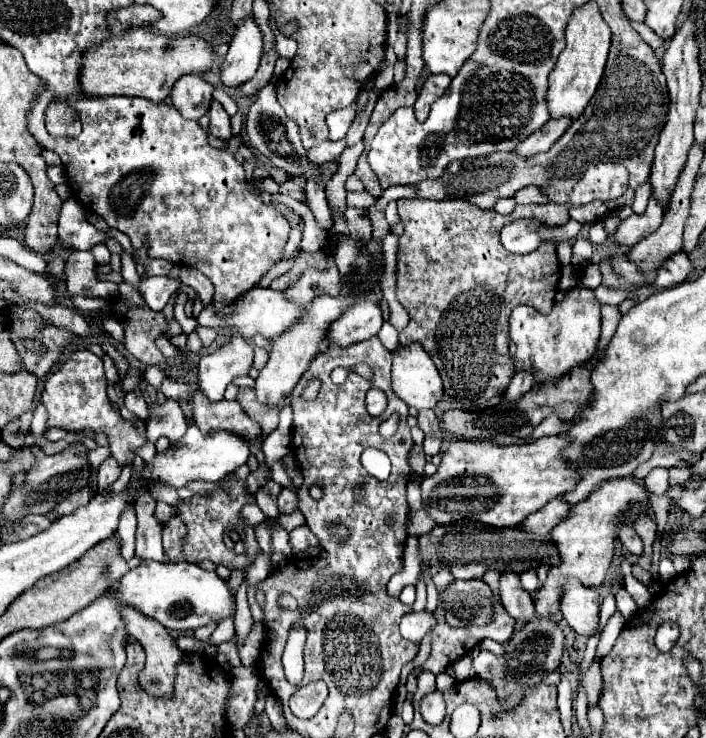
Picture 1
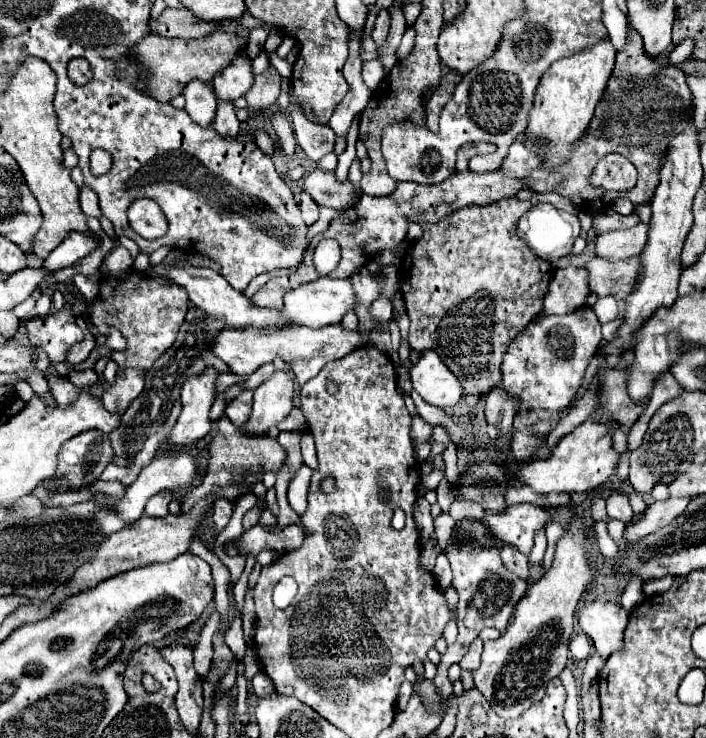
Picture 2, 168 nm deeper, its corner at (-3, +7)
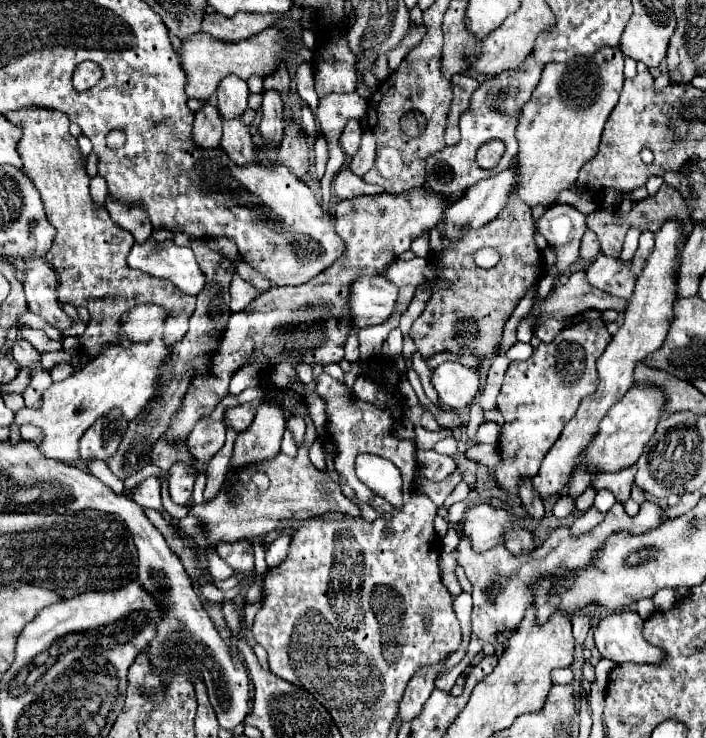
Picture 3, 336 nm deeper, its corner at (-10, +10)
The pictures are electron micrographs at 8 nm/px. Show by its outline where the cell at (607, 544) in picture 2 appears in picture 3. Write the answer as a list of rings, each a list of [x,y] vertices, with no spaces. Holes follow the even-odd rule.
[[[616,502],[608,512],[606,518],[594,526],[592,530],[580,534],[580,536],[572,536],[570,526],[560,526],[556,528],[540,548],[534,548],[532,552],[522,552],[522,554],[512,554],[508,552],[504,546],[494,546],[486,552],[474,552],[470,548],[470,544],[464,540],[460,540],[458,546],[458,556],[456,562],[464,568],[468,580],[472,582],[474,590],[472,590],[472,598],[474,598],[474,610],[472,610],[472,640],[468,646],[466,656],[448,672],[444,672],[442,676],[438,676],[436,680],[436,688],[442,688],[444,692],[450,692],[454,682],[458,680],[458,676],[466,670],[466,666],[470,664],[470,660],[480,654],[484,650],[486,644],[496,644],[496,634],[498,632],[514,632],[518,628],[518,624],[524,618],[524,612],[528,608],[528,604],[532,602],[534,596],[534,586],[542,576],[554,576],[562,570],[574,570],[574,568],[582,568],[588,564],[588,556],[598,548],[598,544],[602,544],[602,540],[606,540],[606,536],[620,532],[620,530],[628,530],[634,534],[642,534],[650,528],[660,526],[664,520],[664,508],[660,504],[654,502],[644,502],[640,506],[638,516],[628,516],[624,512],[624,506],[620,502]]]

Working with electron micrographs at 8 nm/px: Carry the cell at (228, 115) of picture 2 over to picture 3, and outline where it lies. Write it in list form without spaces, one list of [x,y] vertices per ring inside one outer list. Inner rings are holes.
[[[224,120],[222,150],[240,166],[254,162],[254,144],[242,120]]]

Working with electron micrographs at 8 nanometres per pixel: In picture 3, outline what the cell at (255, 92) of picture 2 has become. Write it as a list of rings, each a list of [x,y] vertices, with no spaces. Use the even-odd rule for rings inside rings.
[[[268,90],[264,92],[262,100],[262,120],[260,120],[260,136],[264,144],[268,146],[278,146],[284,136],[284,114],[282,114],[282,98],[278,92]]]

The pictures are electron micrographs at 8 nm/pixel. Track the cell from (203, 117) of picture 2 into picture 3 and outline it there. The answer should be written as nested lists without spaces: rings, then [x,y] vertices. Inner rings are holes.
[[[206,102],[204,108],[196,114],[192,142],[196,148],[220,148],[222,140],[222,118],[216,114],[212,102]]]

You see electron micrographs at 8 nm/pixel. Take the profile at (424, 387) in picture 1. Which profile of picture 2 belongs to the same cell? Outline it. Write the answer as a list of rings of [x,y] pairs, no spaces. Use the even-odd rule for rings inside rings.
[[[423,351],[421,357],[411,365],[409,375],[413,389],[429,405],[447,409],[453,407],[463,395],[459,381],[455,375],[451,375],[435,351]]]

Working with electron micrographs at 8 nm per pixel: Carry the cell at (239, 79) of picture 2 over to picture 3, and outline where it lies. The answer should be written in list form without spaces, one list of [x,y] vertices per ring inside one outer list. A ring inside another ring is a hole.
[[[226,76],[216,92],[216,108],[224,120],[232,120],[244,114],[248,108],[248,86],[238,76]]]

